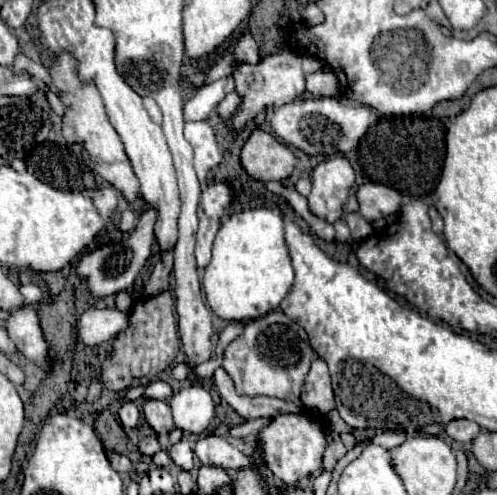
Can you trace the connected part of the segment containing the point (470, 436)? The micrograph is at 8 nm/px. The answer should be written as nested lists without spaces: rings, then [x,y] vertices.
[[[455,419],[445,427],[445,433],[459,443],[473,441],[479,435],[479,431],[481,431],[481,427],[473,421],[467,421],[467,419]]]

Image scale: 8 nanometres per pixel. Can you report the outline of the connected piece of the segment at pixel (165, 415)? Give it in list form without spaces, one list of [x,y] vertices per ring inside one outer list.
[[[157,399],[145,401],[143,413],[145,413],[147,423],[153,427],[153,431],[157,435],[167,435],[175,429],[171,413],[169,413],[169,405],[165,401],[157,401]]]

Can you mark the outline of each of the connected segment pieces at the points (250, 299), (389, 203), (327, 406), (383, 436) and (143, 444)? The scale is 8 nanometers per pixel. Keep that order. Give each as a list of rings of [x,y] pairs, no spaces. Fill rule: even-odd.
[[[259,207],[233,213],[213,241],[213,259],[205,267],[203,289],[209,307],[225,321],[263,317],[279,307],[293,285],[295,273],[283,237],[281,213]]]
[[[363,183],[357,189],[359,213],[367,221],[375,221],[379,217],[387,217],[399,211],[401,195],[393,187],[381,183]]]
[[[315,359],[311,363],[311,369],[305,377],[301,401],[305,407],[317,409],[323,415],[327,415],[329,411],[335,409],[335,397],[333,397],[331,379],[329,379],[329,371],[327,371],[325,361]]]
[[[377,430],[371,441],[385,447],[385,449],[393,449],[393,447],[399,447],[406,439],[406,433],[403,431]]]
[[[143,437],[141,441],[139,441],[139,453],[141,455],[149,455],[149,457],[153,457],[157,451],[159,451],[159,441],[157,441],[157,437]]]

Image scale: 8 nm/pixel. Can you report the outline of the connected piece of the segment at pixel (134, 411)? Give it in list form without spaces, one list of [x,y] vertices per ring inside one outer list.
[[[125,401],[121,405],[121,409],[119,409],[119,419],[121,419],[123,427],[135,429],[137,427],[137,421],[139,421],[139,409],[137,409],[137,405],[131,403],[131,401]]]

